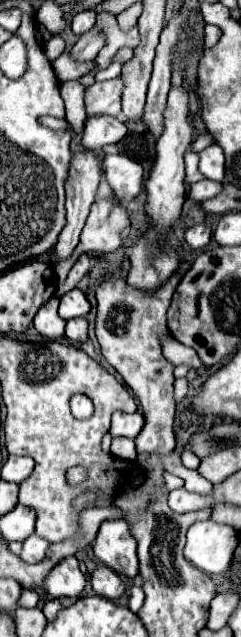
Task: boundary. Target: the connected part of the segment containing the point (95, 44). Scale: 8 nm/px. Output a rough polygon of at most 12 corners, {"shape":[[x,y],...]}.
{"shape":[[97,29],[79,37],[69,55],[75,61],[93,61],[105,43]]}

